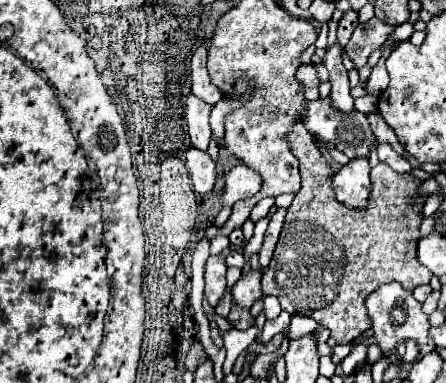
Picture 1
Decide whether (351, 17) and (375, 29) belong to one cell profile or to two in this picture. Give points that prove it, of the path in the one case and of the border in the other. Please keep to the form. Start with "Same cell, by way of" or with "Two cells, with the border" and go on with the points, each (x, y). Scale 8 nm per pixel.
Two cells, with the border (344, 49), (347, 47), (347, 44), (349, 43), (349, 40), (351, 39), (351, 36), (353, 35), (355, 28), (357, 28), (357, 26), (360, 23)

